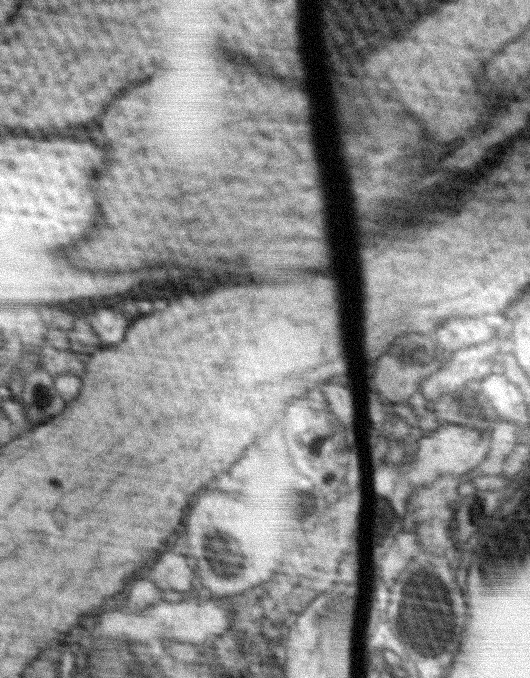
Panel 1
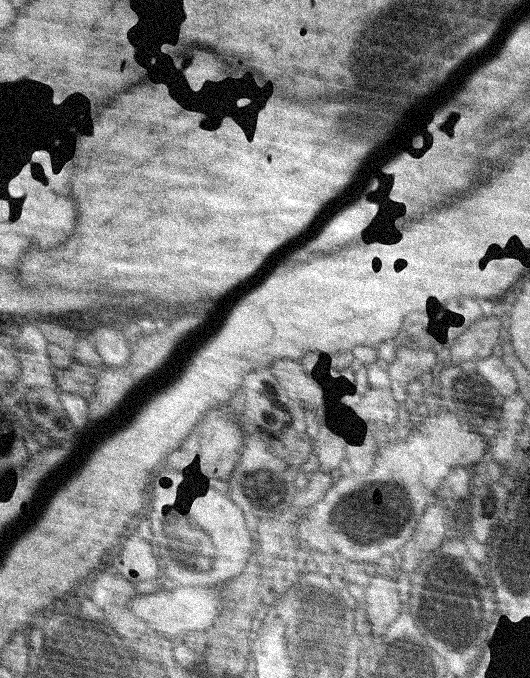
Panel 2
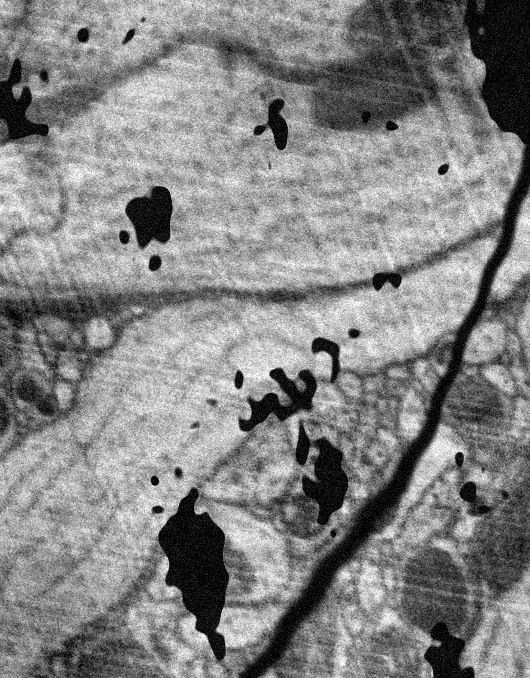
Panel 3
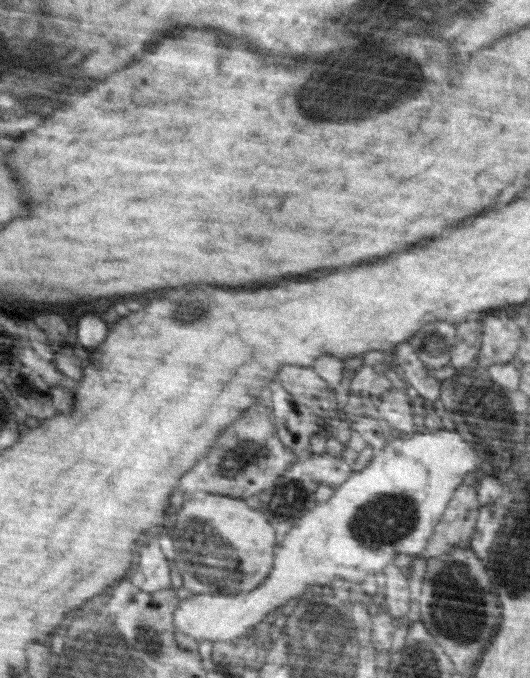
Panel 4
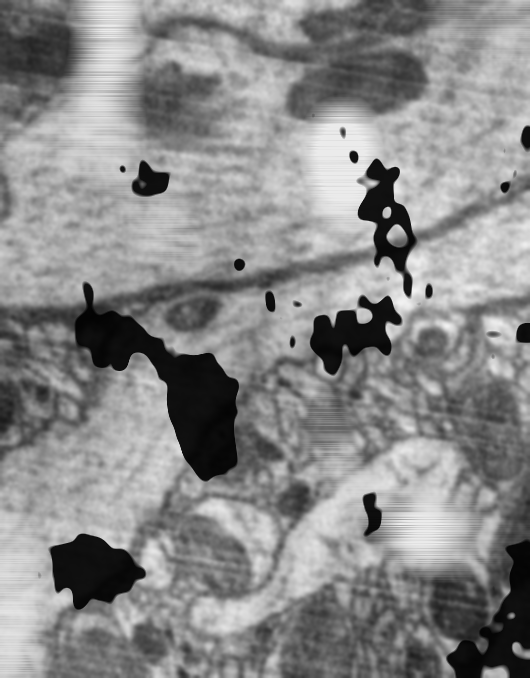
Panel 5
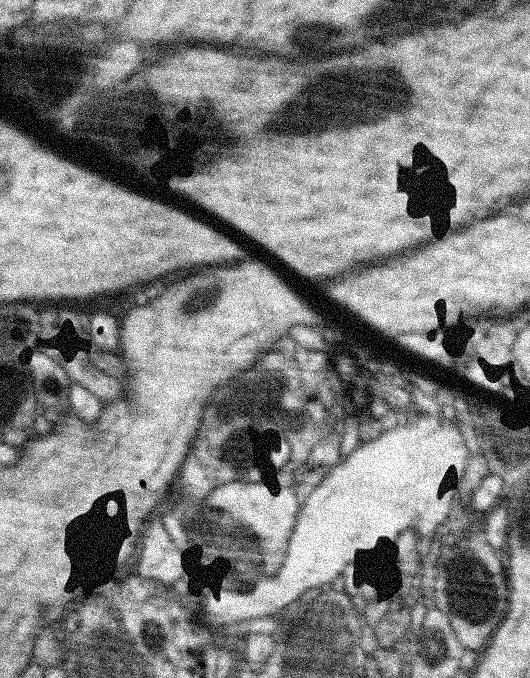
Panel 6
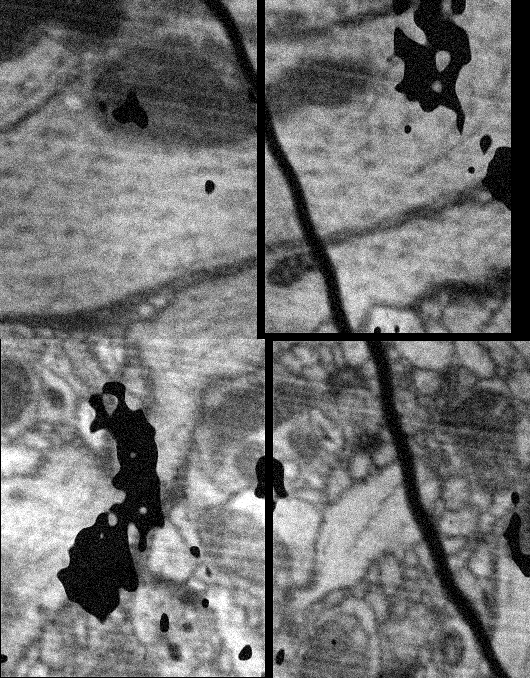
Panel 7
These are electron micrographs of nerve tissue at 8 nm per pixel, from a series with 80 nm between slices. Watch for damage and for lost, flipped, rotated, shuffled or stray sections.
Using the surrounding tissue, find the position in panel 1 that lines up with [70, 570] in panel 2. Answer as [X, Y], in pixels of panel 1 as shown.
[104, 588]

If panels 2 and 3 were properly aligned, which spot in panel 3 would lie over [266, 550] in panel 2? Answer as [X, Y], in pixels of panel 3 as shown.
[303, 575]

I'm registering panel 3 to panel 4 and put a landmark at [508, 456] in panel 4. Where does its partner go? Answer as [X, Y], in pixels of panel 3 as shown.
[496, 450]

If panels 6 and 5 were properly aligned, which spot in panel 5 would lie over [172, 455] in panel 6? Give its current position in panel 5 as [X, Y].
[164, 468]

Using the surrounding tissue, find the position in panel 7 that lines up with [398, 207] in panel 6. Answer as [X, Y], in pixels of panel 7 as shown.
[374, 189]

